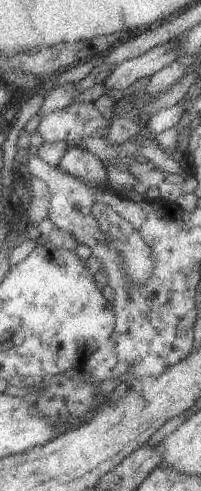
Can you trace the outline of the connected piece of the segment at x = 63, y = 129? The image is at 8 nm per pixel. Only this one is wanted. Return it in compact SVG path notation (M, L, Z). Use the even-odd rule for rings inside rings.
M74 102L42 117L37 131L43 142L79 142L84 138L105 138L110 123L94 103Z

